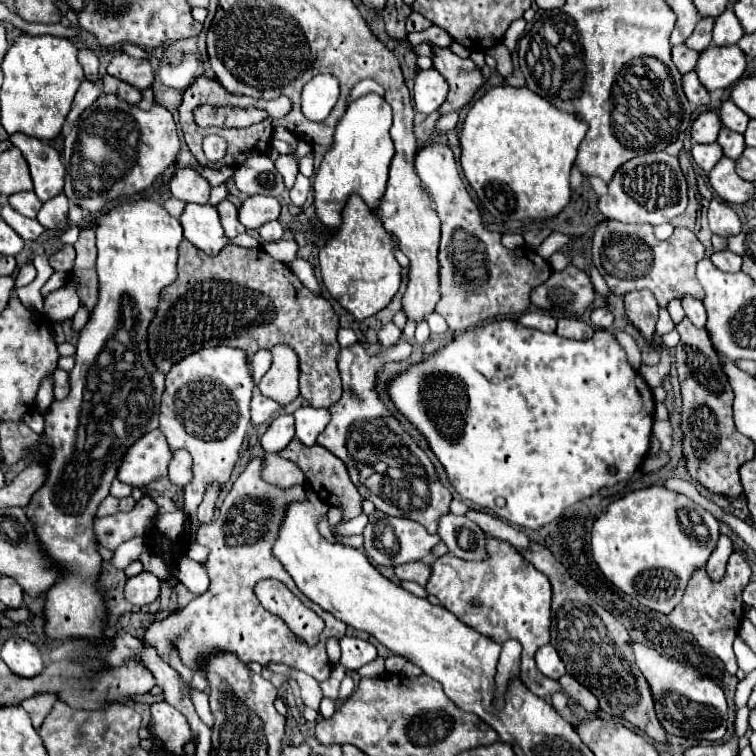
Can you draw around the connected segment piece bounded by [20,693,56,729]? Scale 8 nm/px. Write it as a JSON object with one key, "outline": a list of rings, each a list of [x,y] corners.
{"outline":[[[44,693],[44,695],[34,695],[34,697],[26,699],[26,701],[22,701],[20,705],[28,711],[28,715],[30,715],[30,719],[32,719],[32,725],[34,725],[36,729],[40,729],[42,723],[44,723],[44,719],[46,719],[46,715],[48,715],[48,713],[52,711],[52,707],[54,707],[54,701],[56,701],[56,695]]]}

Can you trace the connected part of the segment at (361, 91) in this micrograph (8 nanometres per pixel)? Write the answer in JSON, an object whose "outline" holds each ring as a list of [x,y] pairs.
{"outline":[[[364,79],[360,82],[358,82],[353,89],[351,90],[351,93],[347,99],[348,103],[353,102],[359,95],[365,95],[366,93],[375,92],[380,96],[385,95],[384,88],[376,83],[374,80],[371,79]]]}

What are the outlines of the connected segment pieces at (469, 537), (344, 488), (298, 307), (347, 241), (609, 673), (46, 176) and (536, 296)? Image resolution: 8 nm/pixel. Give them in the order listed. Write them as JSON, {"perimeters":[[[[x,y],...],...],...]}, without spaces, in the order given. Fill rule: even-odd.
{"perimeters":[[[[454,513],[442,515],[442,519],[438,519],[438,535],[446,543],[448,551],[460,559],[478,561],[486,557],[484,551],[486,535],[474,521],[466,519],[464,515]]],[[[292,439],[292,441],[288,443],[288,447],[282,449],[278,455],[280,455],[282,459],[288,459],[288,461],[296,463],[296,465],[302,469],[302,473],[306,475],[308,485],[316,491],[316,495],[318,495],[324,503],[328,503],[328,505],[342,505],[342,507],[346,509],[344,519],[350,519],[350,517],[356,517],[356,515],[362,513],[362,497],[360,497],[360,493],[358,493],[356,487],[352,485],[344,463],[342,463],[338,457],[334,457],[328,449],[324,449],[324,447],[320,447],[320,445],[306,447],[306,445],[302,445],[298,439]]],[[[182,241],[178,247],[178,279],[162,291],[156,317],[150,323],[148,347],[156,367],[162,373],[168,373],[174,363],[184,359],[190,353],[200,351],[210,345],[240,347],[246,351],[248,361],[260,349],[272,349],[274,345],[290,345],[300,361],[300,395],[312,407],[328,409],[342,395],[342,381],[338,371],[338,351],[340,343],[336,341],[338,315],[324,297],[312,295],[300,279],[290,271],[288,265],[272,259],[262,249],[244,249],[236,245],[226,245],[218,255],[206,255],[198,251],[190,241]]],[[[350,195],[344,211],[342,223],[330,239],[320,247],[320,273],[330,295],[356,319],[366,319],[382,311],[396,295],[402,281],[402,267],[394,257],[398,241],[382,227],[376,217],[358,195]]],[[[532,541],[530,547],[518,549],[518,553],[524,555],[524,559],[528,563],[532,563],[538,571],[546,573],[546,577],[552,583],[552,627],[550,627],[552,641],[550,641],[550,645],[554,645],[554,649],[558,651],[560,659],[564,661],[566,673],[570,673],[576,681],[580,681],[586,689],[590,689],[598,697],[600,711],[604,715],[608,715],[608,717],[620,717],[620,719],[628,721],[630,725],[642,729],[656,743],[668,745],[666,731],[662,731],[662,725],[658,723],[658,717],[656,717],[656,711],[654,711],[654,699],[650,695],[650,687],[648,687],[644,675],[640,673],[638,665],[634,663],[634,653],[630,649],[632,639],[630,639],[628,631],[622,627],[622,623],[618,623],[612,613],[608,613],[604,607],[600,607],[596,601],[592,601],[590,595],[588,595],[588,591],[576,579],[570,577],[570,573],[566,571],[566,567],[562,563],[558,563],[554,559],[554,555],[544,545],[538,545],[538,543]]],[[[14,133],[10,137],[14,147],[18,147],[24,155],[24,159],[30,165],[30,175],[34,181],[34,193],[40,201],[48,201],[50,197],[56,197],[62,191],[64,185],[64,169],[60,155],[54,147],[42,143],[36,137],[28,137],[22,133]]],[[[570,265],[564,271],[552,273],[546,283],[532,291],[530,299],[554,319],[582,317],[584,311],[592,307],[594,285],[582,269]]]]}

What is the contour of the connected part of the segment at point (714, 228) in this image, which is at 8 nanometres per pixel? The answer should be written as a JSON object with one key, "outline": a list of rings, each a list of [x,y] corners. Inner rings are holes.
{"outline":[[[712,199],[708,207],[708,223],[710,223],[710,231],[720,237],[732,237],[738,235],[740,231],[738,215],[718,199]]]}

